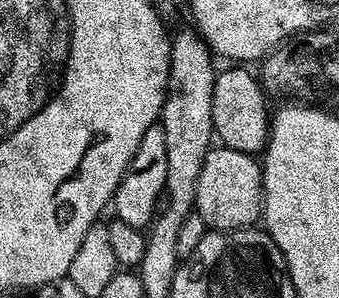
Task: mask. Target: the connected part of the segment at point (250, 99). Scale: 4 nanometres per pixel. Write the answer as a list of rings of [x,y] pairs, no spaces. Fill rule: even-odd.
[[[227,66],[227,68],[218,73],[213,86],[213,102],[212,102],[212,126],[214,135],[217,137],[218,143],[225,148],[232,148],[238,152],[246,152],[248,154],[259,154],[266,149],[267,138],[269,135],[269,112],[267,116],[267,100],[265,89],[251,72],[246,72],[243,66]]]

